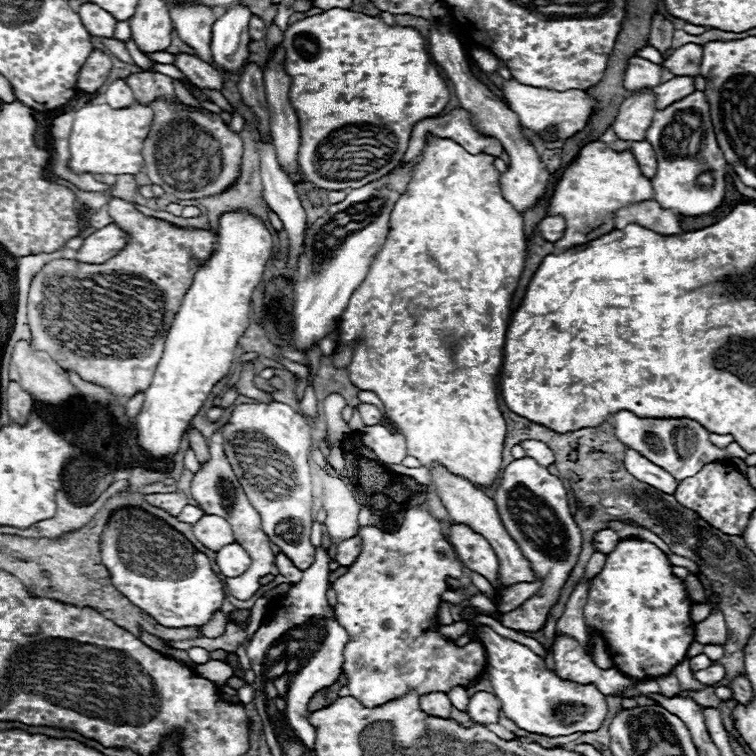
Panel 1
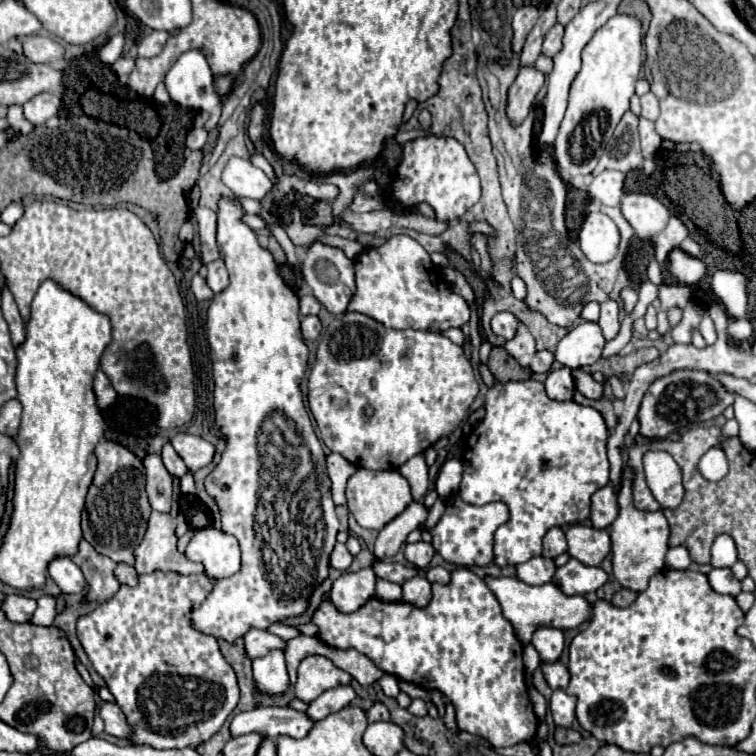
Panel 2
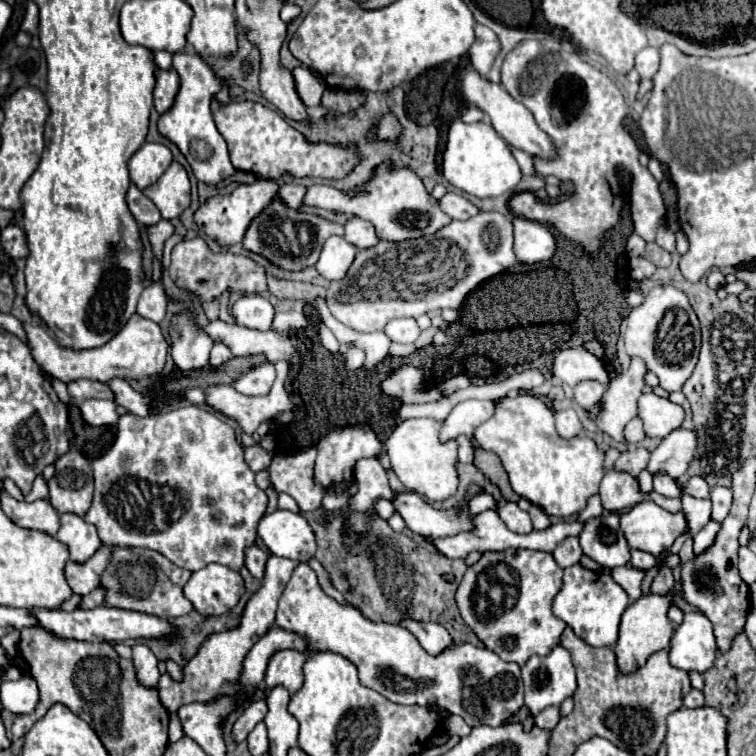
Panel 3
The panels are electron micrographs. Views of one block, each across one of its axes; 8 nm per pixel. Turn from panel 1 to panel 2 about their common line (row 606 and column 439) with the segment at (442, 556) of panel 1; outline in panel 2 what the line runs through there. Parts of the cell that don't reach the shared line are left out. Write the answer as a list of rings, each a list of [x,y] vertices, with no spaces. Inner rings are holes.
[[[346,312],[340,318],[332,320],[332,324],[322,334],[322,340],[318,344],[316,362],[314,362],[314,366],[310,370],[310,376],[308,376],[308,406],[314,414],[314,420],[318,424],[318,430],[320,430],[320,436],[322,436],[324,444],[332,452],[344,456],[354,466],[370,468],[370,470],[398,470],[404,462],[408,462],[412,456],[428,450],[442,436],[450,436],[456,430],[456,426],[464,420],[464,416],[468,414],[468,408],[474,402],[476,394],[478,394],[478,382],[474,378],[474,372],[472,372],[472,366],[470,366],[468,358],[464,356],[464,350],[458,344],[450,342],[446,336],[442,336],[438,332],[390,330],[390,328],[382,326],[380,322],[376,322],[374,318],[370,318],[366,314],[360,314],[360,312]]]

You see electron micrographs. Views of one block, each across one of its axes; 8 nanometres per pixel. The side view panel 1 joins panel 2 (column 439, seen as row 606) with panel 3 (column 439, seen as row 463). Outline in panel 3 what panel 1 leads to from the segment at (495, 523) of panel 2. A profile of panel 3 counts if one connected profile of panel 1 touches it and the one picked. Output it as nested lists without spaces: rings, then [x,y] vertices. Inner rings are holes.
[[[394,492],[392,504],[406,526],[420,536],[440,538],[472,528],[472,518],[466,514],[466,502],[452,510],[436,510],[414,492]]]

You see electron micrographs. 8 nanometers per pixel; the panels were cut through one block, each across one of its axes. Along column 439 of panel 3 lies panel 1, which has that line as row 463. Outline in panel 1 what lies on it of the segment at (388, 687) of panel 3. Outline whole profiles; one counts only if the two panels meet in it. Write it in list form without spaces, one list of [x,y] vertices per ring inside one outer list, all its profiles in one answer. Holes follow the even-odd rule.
[[[622,410],[614,414],[610,422],[614,422],[616,438],[622,444],[638,450],[644,458],[650,458],[650,462],[670,472],[678,482],[694,476],[704,464],[726,460],[726,458],[740,458],[740,460],[748,458],[748,454],[736,442],[732,442],[726,448],[714,446],[708,440],[708,430],[688,418],[638,418],[636,414]]]

